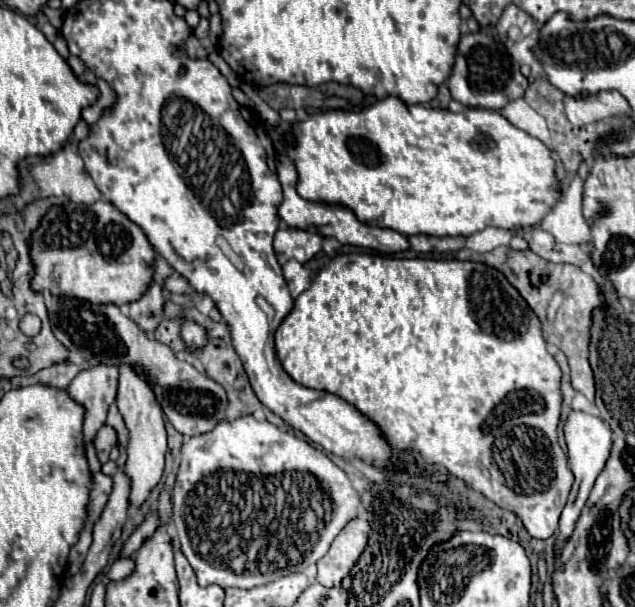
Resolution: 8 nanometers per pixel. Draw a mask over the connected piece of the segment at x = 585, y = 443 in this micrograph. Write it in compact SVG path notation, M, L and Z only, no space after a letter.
M570 411L568 419L564 423L564 439L566 439L566 445L568 445L568 467L574 473L574 485L570 489L566 507L564 507L562 515L560 515L558 537L556 537L556 543L554 543L554 555L556 557L560 555L562 545L570 539L570 535L574 531L574 525L576 525L576 521L580 517L580 511L586 505L586 499L588 499L588 495L590 495L590 491L594 487L594 481L596 481L598 473L604 469L604 463L608 461L610 447L612 447L612 431L596 415L590 415L590 413L584 413L584 411Z

